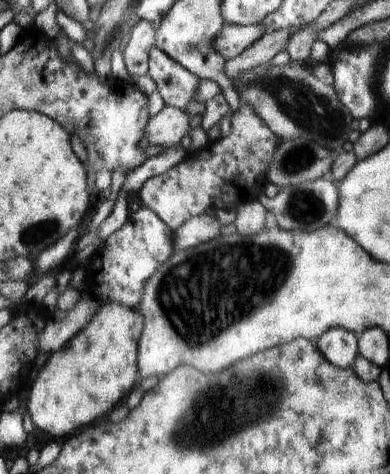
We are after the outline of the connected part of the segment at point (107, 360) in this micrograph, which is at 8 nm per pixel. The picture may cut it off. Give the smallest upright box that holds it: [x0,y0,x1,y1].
[26,301,143,437]

